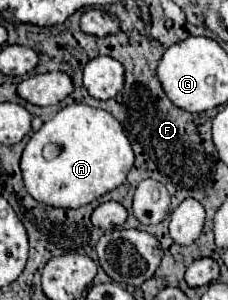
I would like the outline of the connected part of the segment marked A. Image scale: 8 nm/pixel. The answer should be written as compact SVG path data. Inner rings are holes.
M67 105L31 135L21 157L21 173L25 189L35 201L49 207L77 209L125 183L133 161L135 155L129 139L111 113L89 105ZM45 145L59 147L59 155L45 159Z

